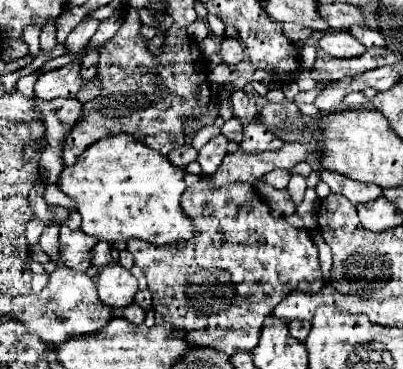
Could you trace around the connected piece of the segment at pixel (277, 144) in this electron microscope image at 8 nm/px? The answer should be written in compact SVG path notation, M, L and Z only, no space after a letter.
M249 123L243 131L241 149L243 151L279 151L283 147L283 141L277 139L273 133L269 133L263 125Z

